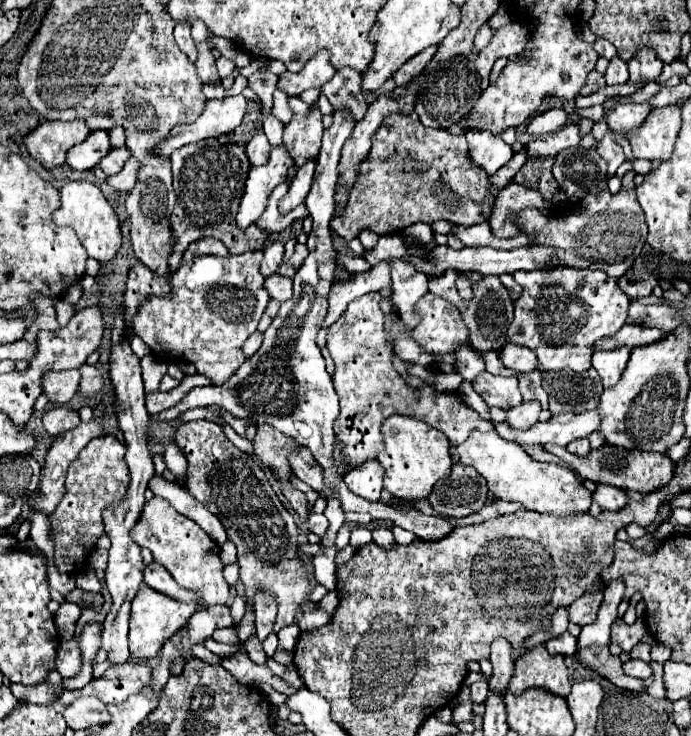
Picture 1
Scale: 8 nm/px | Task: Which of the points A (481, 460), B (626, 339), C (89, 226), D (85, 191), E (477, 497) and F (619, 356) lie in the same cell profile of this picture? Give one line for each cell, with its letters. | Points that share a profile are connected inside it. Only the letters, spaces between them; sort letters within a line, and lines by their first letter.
A
B
C D
E
F

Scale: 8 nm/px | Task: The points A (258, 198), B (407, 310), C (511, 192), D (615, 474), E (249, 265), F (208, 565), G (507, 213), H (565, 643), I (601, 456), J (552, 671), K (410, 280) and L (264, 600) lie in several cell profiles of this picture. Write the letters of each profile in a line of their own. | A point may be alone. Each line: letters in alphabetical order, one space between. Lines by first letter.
A
B K
C G
D I
E
F
H
J
L

